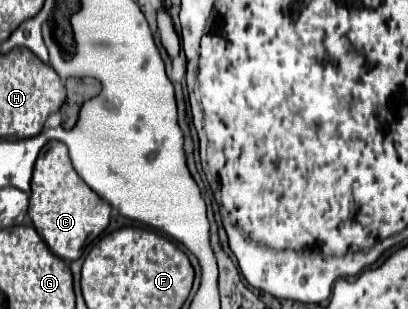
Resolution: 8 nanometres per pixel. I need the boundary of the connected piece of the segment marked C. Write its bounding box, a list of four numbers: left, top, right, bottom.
[28,140,110,260]

